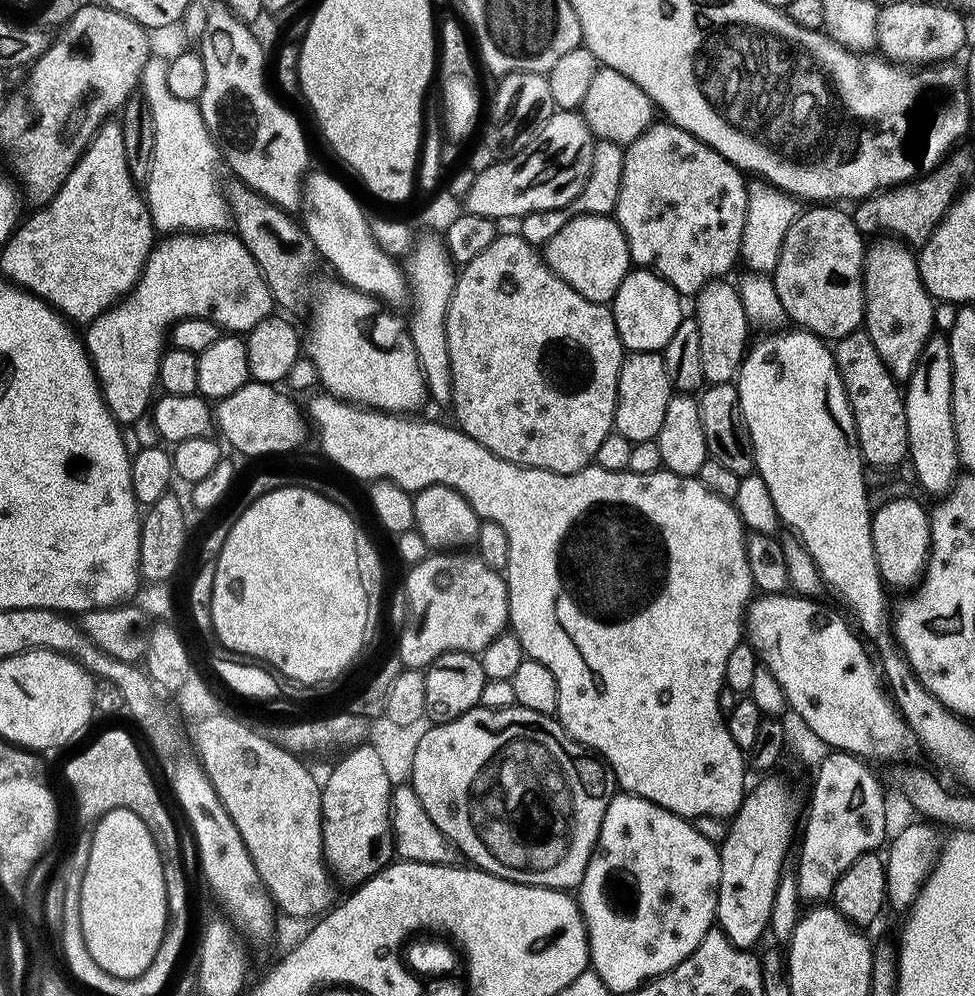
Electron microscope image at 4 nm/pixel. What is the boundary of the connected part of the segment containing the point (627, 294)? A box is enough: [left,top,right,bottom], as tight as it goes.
[610,268,684,352]

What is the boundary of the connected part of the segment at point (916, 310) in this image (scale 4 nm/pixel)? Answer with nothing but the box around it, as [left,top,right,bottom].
[863,238,936,382]

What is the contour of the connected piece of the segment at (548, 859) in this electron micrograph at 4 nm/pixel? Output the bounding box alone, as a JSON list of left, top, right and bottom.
[410,706,614,890]

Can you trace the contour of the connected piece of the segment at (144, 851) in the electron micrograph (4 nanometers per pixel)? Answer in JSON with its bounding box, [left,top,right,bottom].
[80,808,168,980]

